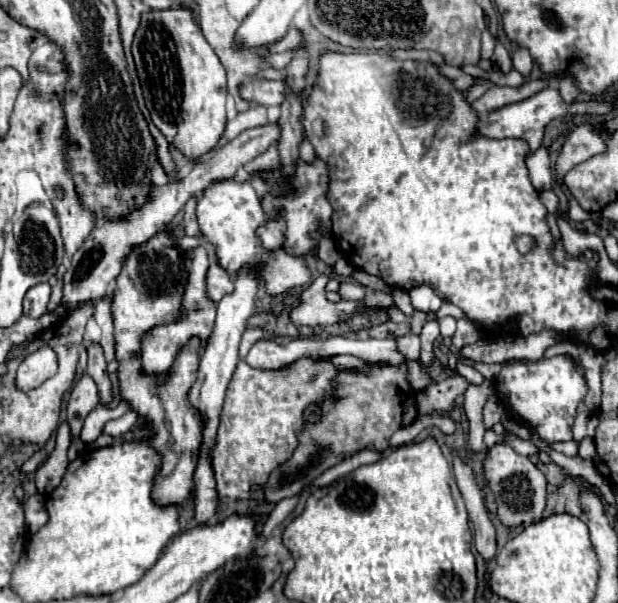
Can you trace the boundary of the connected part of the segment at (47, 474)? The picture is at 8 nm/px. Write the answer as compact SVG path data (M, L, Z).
M61 422L57 428L57 446L53 454L37 468L35 472L35 485L37 492L44 498L49 496L63 480L63 474L67 470L67 448L71 444L71 430L67 422Z

